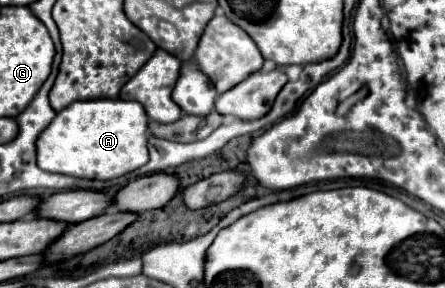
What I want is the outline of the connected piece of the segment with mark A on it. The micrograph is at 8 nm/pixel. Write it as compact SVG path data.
M79 100L57 112L49 128L37 140L37 164L47 172L77 178L111 180L141 168L149 160L147 114L139 102L127 100Z

